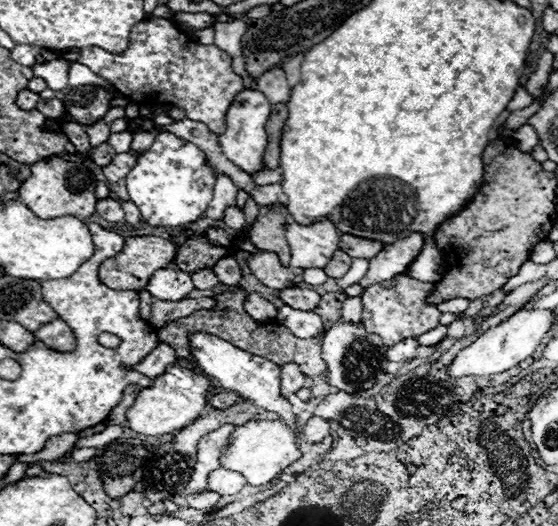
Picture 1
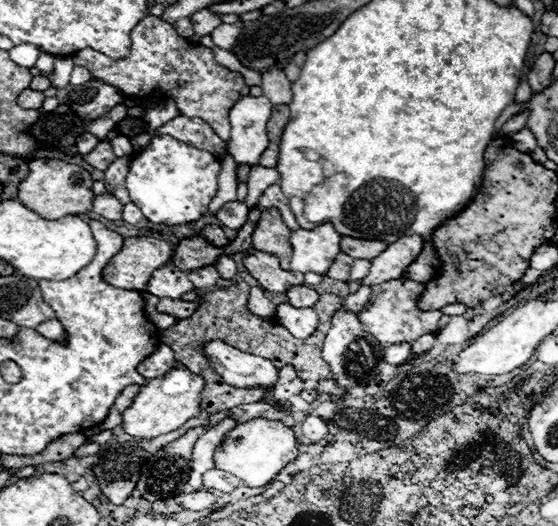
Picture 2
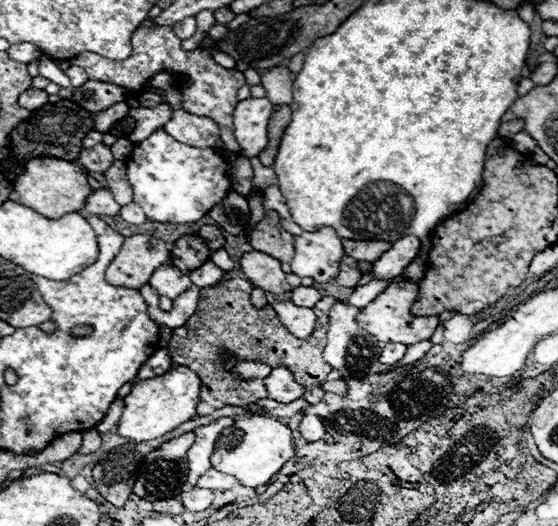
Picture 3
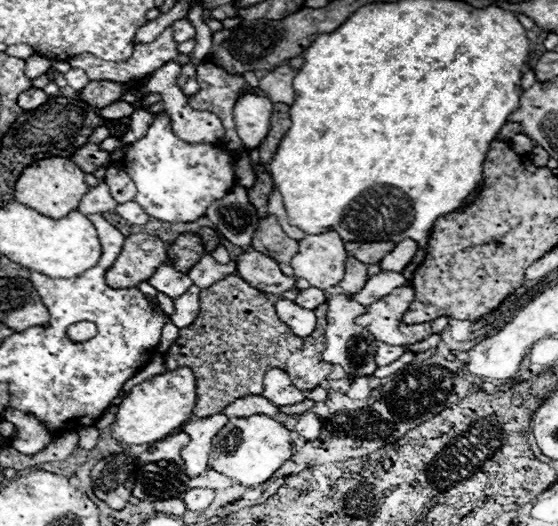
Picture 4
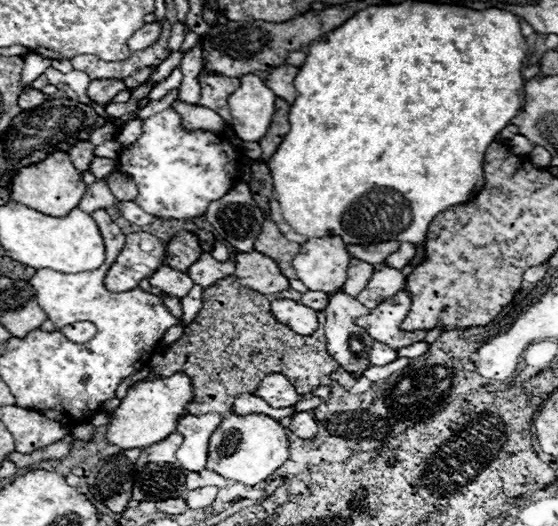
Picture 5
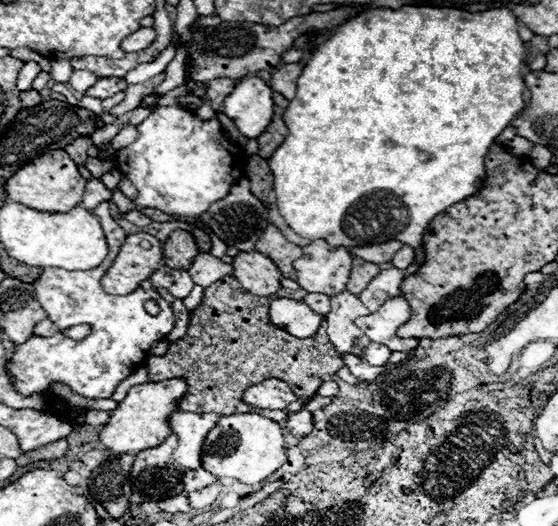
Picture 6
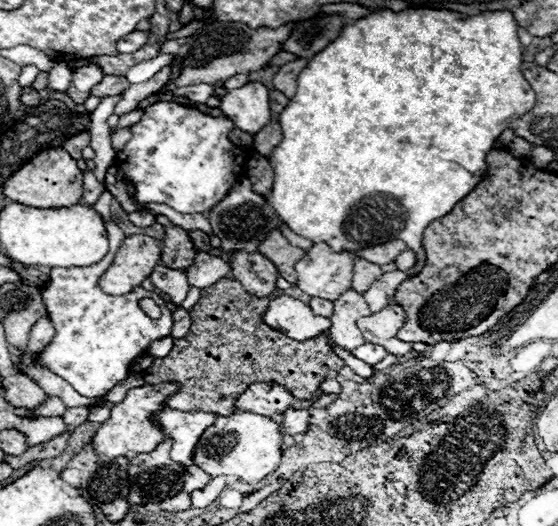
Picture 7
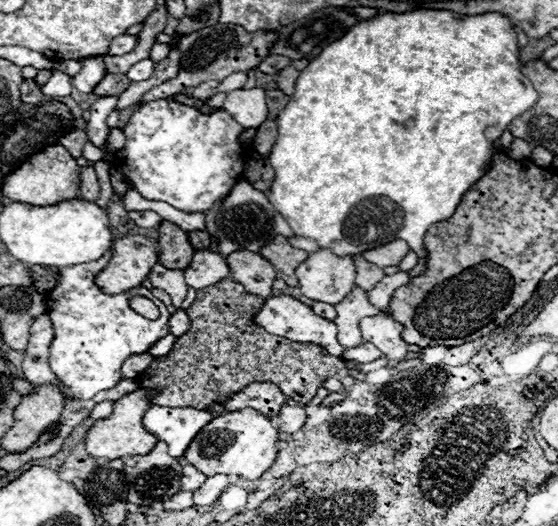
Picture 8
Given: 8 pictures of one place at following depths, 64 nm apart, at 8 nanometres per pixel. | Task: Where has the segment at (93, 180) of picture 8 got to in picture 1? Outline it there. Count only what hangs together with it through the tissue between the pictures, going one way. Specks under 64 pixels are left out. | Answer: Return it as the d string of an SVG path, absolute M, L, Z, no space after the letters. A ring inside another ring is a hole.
M102 198L96 202L96 212L106 218L108 222L124 222L124 212L118 200L112 198Z

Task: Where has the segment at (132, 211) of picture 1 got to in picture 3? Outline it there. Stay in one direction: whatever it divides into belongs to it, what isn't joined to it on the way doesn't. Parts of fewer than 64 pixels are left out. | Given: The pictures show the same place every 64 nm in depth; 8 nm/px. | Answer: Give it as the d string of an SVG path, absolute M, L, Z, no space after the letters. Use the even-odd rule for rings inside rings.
M126 204L126 206L122 206L120 208L120 218L122 220L126 220L126 222L130 222L130 224L134 224L134 226L138 226L138 224L144 224L148 218L144 216L144 212L142 212L142 208L138 206L138 204Z

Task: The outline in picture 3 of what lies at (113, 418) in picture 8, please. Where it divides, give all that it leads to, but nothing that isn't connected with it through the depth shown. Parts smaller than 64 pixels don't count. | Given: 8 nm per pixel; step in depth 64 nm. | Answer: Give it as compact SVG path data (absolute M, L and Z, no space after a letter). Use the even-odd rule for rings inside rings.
M174 366L162 376L140 380L132 386L132 392L124 398L122 418L118 420L118 436L132 442L148 442L172 432L176 426L188 422L196 416L196 406L200 400L200 378L186 366Z

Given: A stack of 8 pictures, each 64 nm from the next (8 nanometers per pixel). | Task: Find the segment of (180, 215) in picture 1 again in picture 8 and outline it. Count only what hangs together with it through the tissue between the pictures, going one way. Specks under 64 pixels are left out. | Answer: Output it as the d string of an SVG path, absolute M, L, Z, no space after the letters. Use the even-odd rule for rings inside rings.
M172 98L154 100L140 104L122 130L126 134L126 144L116 152L116 162L130 186L148 200L162 200L184 212L206 212L216 200L224 198L242 176L244 156L240 134L244 128L224 108L212 108L210 114L204 114L198 108L180 104Z

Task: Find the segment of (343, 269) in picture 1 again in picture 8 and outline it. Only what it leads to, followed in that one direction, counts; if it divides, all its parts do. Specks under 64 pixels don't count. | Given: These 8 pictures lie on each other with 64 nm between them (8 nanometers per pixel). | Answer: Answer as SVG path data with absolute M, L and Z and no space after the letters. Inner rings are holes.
M354 256L354 262L356 262L356 284L364 290L372 290L386 276L380 266L370 264L362 256Z

